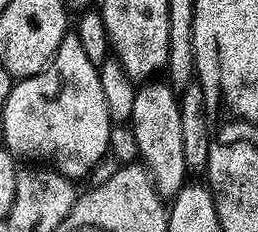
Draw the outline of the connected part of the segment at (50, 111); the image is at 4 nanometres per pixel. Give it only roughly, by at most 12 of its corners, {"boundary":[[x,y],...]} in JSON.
{"boundary":[[67,33],[27,79],[27,161],[90,176],[112,126],[99,68]]}

